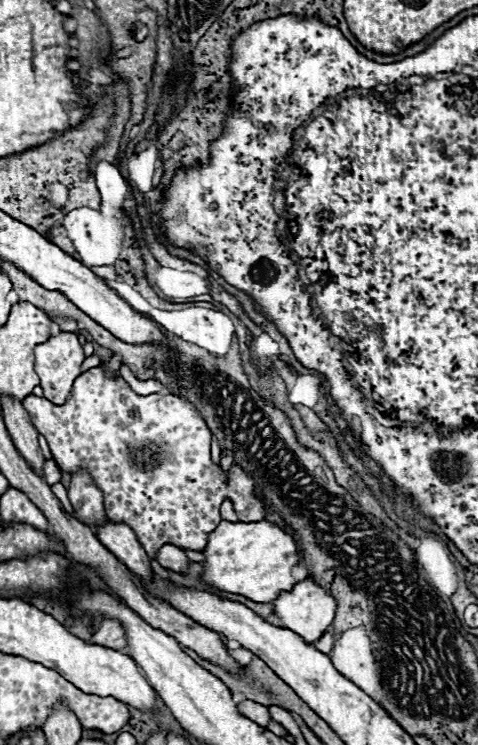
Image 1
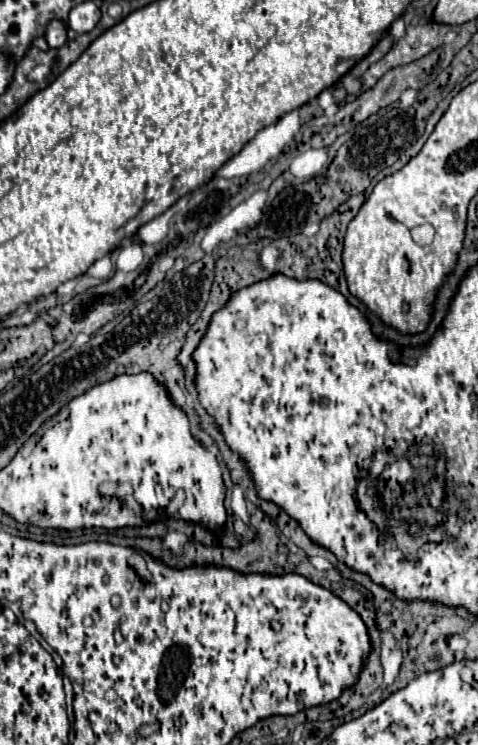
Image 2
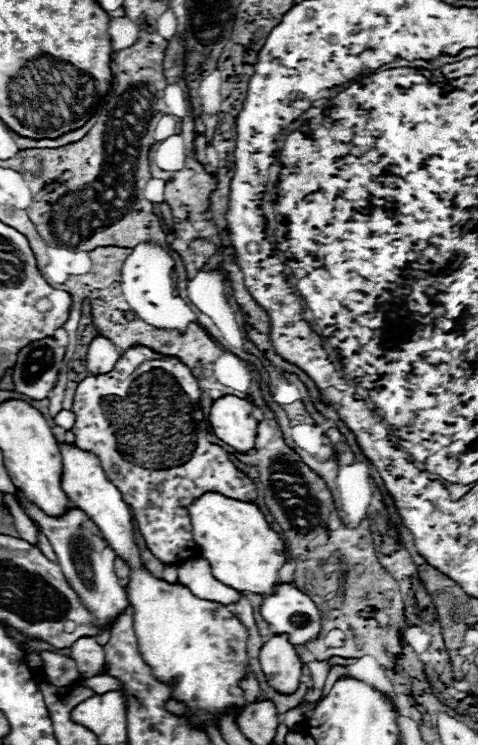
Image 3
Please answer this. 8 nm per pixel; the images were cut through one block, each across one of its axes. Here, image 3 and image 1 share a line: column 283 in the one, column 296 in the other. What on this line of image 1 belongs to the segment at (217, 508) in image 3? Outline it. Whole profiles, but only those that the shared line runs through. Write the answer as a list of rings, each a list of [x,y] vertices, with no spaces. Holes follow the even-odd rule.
[[[226,522],[210,534],[208,546],[204,548],[204,576],[206,584],[216,586],[224,592],[234,592],[250,598],[252,602],[264,604],[276,600],[282,592],[290,592],[296,584],[292,568],[300,564],[298,542],[286,534],[274,522]]]

